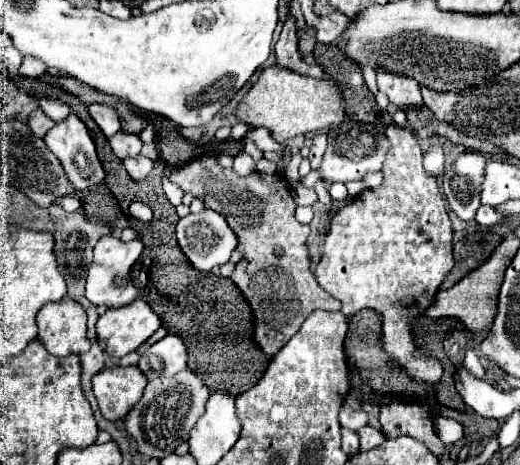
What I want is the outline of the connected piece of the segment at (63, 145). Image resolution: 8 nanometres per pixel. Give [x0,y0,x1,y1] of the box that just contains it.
[45,114,105,192]

